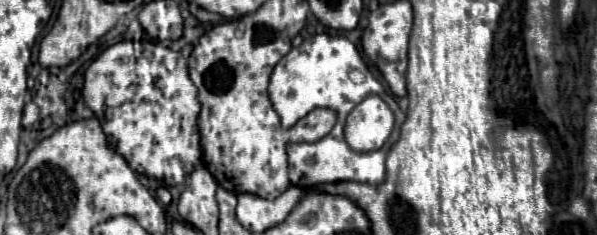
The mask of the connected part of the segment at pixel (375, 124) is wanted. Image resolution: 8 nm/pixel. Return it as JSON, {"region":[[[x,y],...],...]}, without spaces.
{"region":[[[368,95],[346,119],[346,141],[356,151],[374,151],[384,145],[394,127],[394,113],[378,97]]]}

